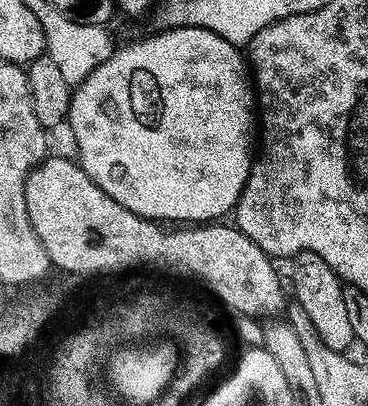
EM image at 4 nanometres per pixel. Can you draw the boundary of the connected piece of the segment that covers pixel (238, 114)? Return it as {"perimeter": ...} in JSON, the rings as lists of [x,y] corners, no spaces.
{"perimeter":[[[168,28],[166,30],[159,30],[156,36],[147,36],[144,40],[139,40],[136,44],[127,44],[124,46],[116,47],[115,53],[108,58],[107,61],[101,62],[99,66],[91,73],[88,74],[83,81],[74,85],[71,94],[71,105],[69,106],[69,114],[67,115],[66,123],[71,124],[71,136],[75,139],[75,148],[79,151],[77,155],[77,163],[80,168],[85,170],[85,174],[91,181],[97,186],[101,186],[101,190],[105,190],[105,194],[109,194],[109,198],[113,198],[121,206],[125,206],[125,210],[129,210],[133,214],[143,216],[147,220],[154,220],[156,222],[215,222],[223,216],[232,211],[235,205],[238,204],[241,194],[243,193],[243,187],[245,182],[249,178],[251,173],[251,165],[253,163],[253,152],[251,156],[251,123],[256,123],[257,120],[257,104],[253,99],[253,84],[249,79],[249,64],[236,45],[229,43],[225,38],[221,38],[217,34],[213,34],[213,30],[205,30],[204,28]]]}

